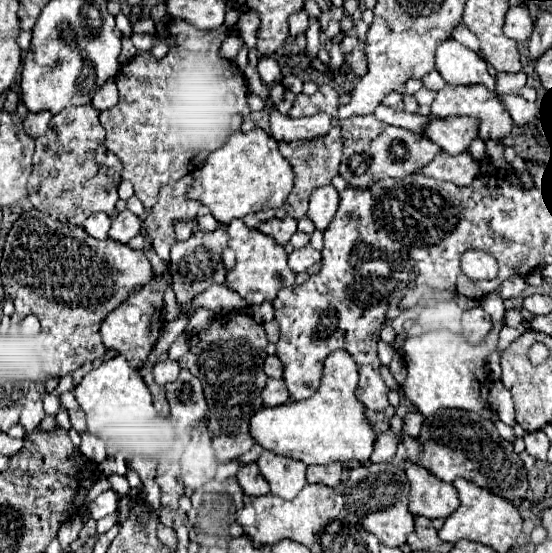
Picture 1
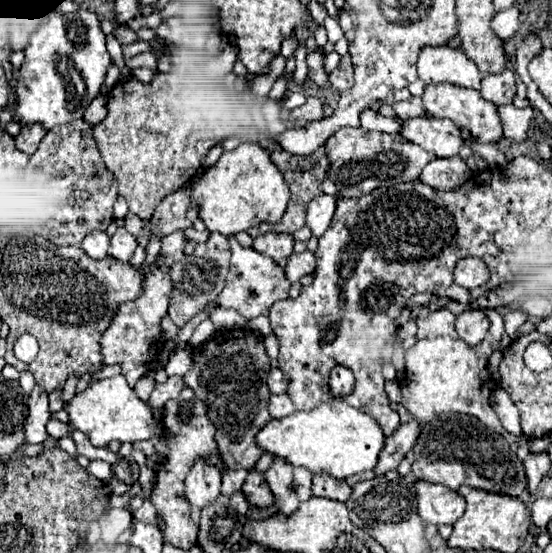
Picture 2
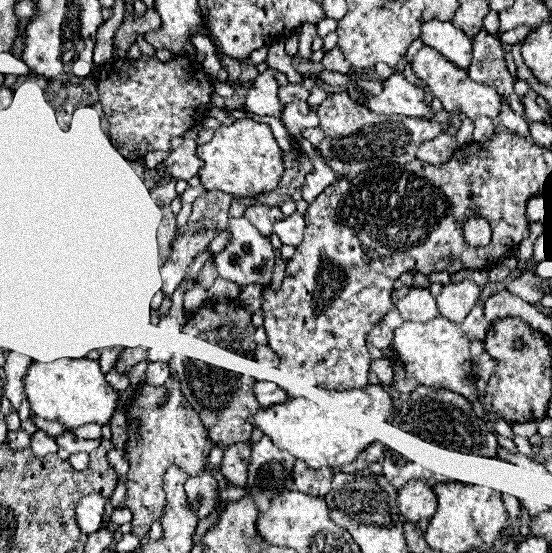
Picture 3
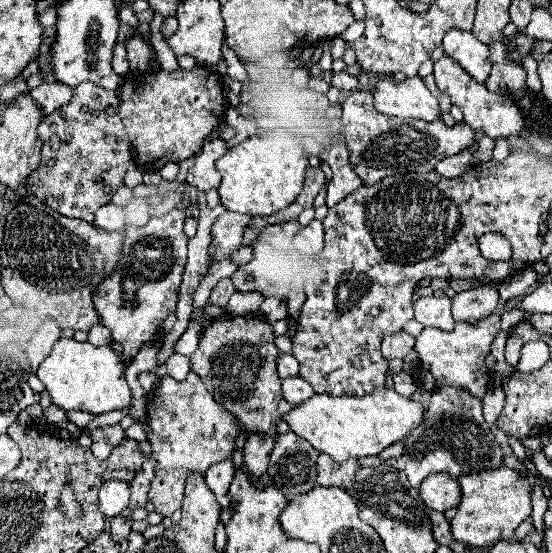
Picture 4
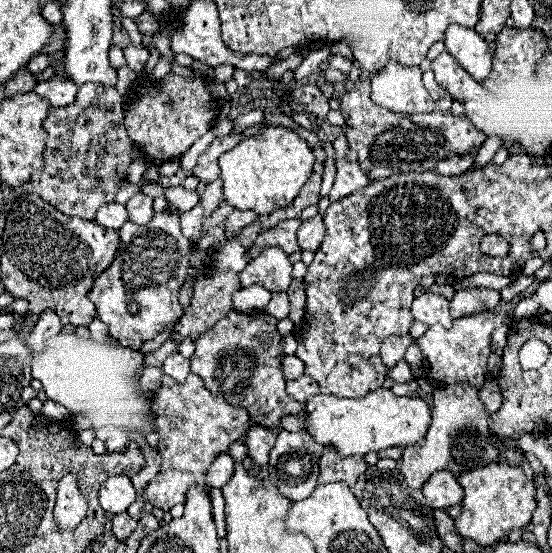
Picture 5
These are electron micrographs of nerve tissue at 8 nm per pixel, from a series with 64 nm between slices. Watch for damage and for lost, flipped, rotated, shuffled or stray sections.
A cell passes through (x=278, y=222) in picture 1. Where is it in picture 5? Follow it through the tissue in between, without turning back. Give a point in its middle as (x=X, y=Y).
(x=285, y=236)

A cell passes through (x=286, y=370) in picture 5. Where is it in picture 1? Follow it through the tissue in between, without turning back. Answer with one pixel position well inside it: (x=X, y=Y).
(x=275, y=369)

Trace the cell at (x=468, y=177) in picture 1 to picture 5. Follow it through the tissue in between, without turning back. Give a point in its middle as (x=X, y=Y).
(x=456, y=166)

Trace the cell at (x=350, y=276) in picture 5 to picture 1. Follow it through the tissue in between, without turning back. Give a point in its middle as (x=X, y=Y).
(x=405, y=232)

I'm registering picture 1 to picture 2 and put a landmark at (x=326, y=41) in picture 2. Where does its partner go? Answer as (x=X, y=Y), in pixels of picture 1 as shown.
(x=339, y=29)

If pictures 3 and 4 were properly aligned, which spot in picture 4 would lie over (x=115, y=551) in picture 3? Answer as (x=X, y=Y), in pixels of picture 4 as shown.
(x=137, y=541)

